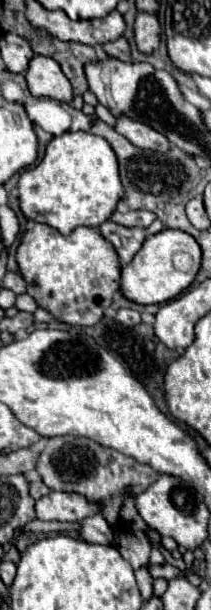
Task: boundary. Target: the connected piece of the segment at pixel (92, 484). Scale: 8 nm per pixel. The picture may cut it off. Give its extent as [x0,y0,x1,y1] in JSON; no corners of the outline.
[37,435,159,527]

